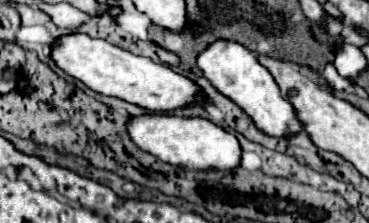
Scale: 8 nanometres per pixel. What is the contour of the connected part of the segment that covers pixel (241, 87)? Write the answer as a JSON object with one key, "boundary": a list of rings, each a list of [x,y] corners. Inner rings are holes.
{"boundary":[[[216,40],[198,54],[198,66],[204,76],[214,84],[214,88],[228,96],[232,102],[236,102],[260,130],[270,136],[286,134],[286,122],[290,120],[290,104],[280,96],[274,78],[268,74],[268,70],[264,70],[264,66],[260,66],[254,52],[232,40]]]}

